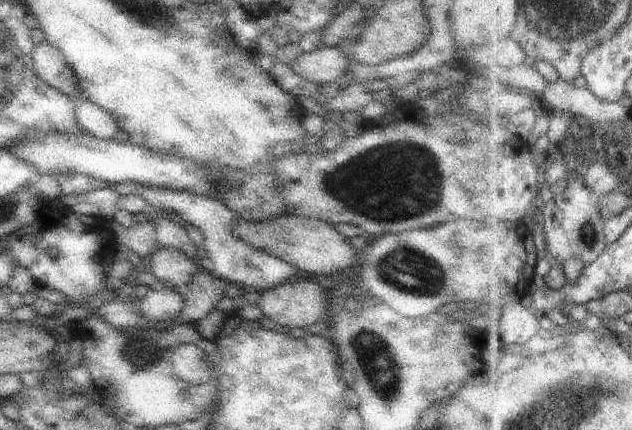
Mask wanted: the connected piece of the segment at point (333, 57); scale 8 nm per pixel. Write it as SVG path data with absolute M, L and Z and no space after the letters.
M322 46L319 49L301 53L291 69L303 79L321 85L334 83L347 71L348 52L342 53L337 47Z

